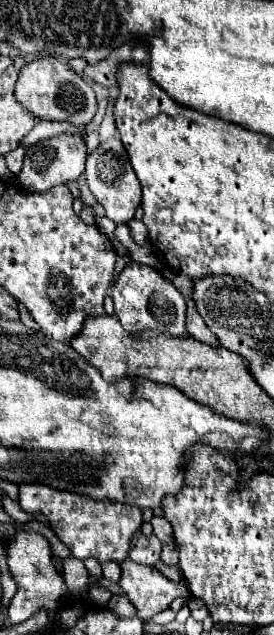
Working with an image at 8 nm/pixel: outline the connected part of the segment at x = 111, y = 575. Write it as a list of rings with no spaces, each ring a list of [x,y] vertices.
[[[103,563],[103,575],[111,583],[119,583],[119,579],[121,579],[121,567],[117,563]]]

